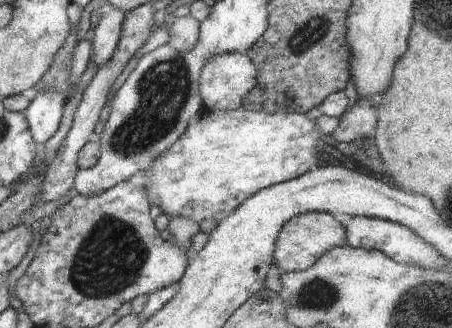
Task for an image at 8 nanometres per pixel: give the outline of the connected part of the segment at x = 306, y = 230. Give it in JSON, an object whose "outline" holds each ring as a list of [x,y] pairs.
{"outline":[[[311,212],[298,215],[289,220],[277,242],[276,264],[285,272],[305,271],[312,268],[325,254],[334,247],[347,244],[347,232],[335,215],[323,212]]]}

